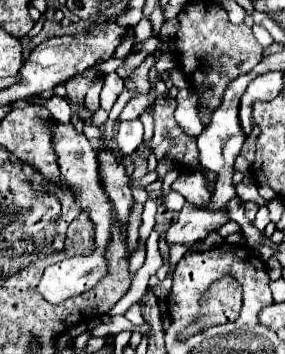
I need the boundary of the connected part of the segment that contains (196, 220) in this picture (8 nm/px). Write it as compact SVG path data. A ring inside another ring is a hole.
M185 203L177 223L167 231L167 243L195 243L199 239L205 239L209 233L219 231L229 221L231 219L227 211L209 211L193 203Z

